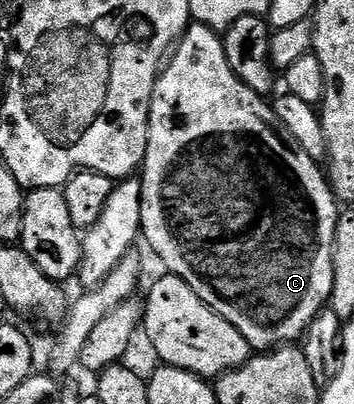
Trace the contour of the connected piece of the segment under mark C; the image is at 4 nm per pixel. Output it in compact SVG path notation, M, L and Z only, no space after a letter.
M193 22L171 52L152 94L148 114L148 148L142 164L143 215L140 222L143 238L148 238L153 253L168 266L167 270L186 281L186 285L190 285L190 289L194 289L194 293L198 293L198 297L202 297L202 301L206 301L206 305L214 309L214 313L230 321L230 325L234 325L234 329L238 329L238 333L246 337L248 344L260 353L281 345L295 344L326 307L334 285L334 233L338 214L338 200L332 194L332 184L321 164L312 159L310 153L302 149L302 145L298 145L296 138L276 116L275 110L264 103L267 103L265 96L254 93L237 77L234 69L230 69L223 38L206 24Z

